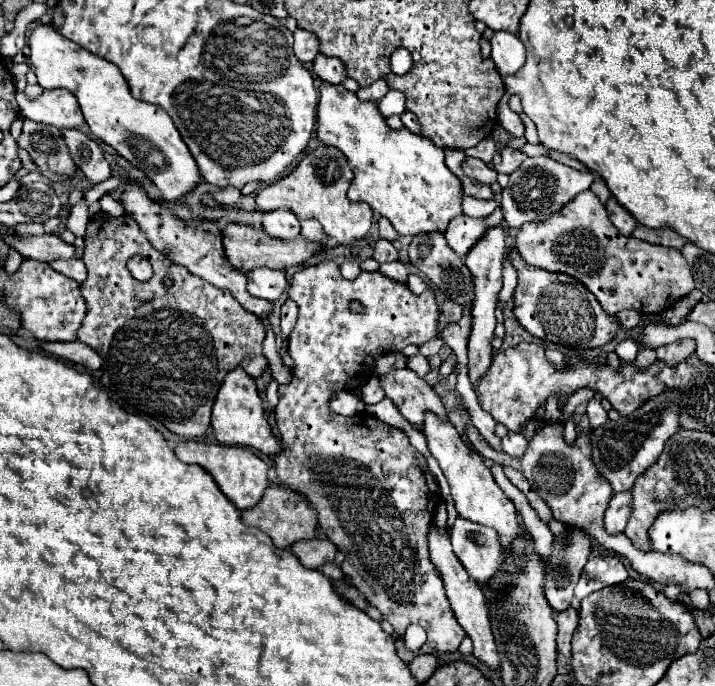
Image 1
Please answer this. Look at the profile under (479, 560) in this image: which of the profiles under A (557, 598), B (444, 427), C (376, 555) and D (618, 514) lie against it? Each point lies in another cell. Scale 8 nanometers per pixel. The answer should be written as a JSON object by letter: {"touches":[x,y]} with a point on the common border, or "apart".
{"A":"apart","B":{"touches":[488,526]},"C":"apart","D":"apart"}

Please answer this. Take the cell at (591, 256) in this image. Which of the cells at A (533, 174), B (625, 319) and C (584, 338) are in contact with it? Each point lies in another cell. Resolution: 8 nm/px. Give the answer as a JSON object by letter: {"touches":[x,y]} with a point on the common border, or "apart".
{"A":{"touches":[556,211]},"B":{"touches":[630,309]},"C":{"touches":[569,275]}}

